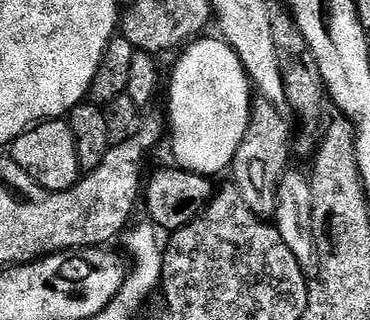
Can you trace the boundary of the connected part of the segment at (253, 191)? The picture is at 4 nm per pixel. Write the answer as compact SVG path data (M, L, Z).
M259 99L252 104L245 139L241 147L237 147L237 155L229 170L229 177L235 180L232 181L233 187L241 195L241 199L245 199L249 211L264 219L274 218L278 185L292 164L290 161L291 149L293 153L293 137L291 141L291 131L279 112L281 112L280 106L274 105L272 101Z

